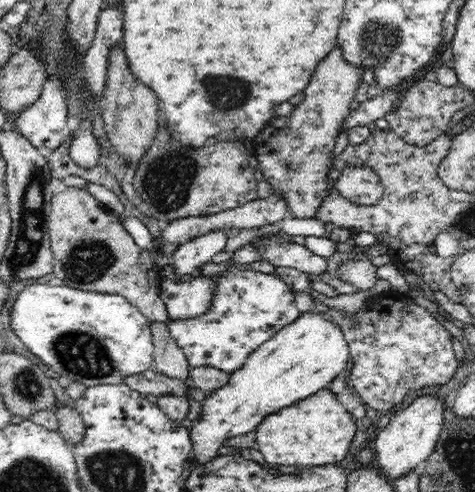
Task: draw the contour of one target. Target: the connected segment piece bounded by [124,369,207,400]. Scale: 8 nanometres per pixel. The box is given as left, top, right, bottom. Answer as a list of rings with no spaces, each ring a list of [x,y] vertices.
[[[154,369],[134,374],[134,376],[126,376],[124,383],[144,396],[154,394],[158,397],[164,396],[164,394],[173,394],[174,396],[186,396],[189,399],[202,400],[207,394],[198,388],[192,389],[188,393],[188,386],[182,379],[168,377]]]

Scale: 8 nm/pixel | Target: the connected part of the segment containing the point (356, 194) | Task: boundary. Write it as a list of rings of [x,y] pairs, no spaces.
[[[345,166],[334,182],[334,191],[360,206],[374,206],[384,195],[380,176],[369,166]]]

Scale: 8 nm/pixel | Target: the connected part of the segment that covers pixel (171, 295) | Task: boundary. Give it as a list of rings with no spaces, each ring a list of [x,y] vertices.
[[[219,274],[193,276],[174,282],[161,280],[161,298],[166,305],[167,321],[196,317],[205,313],[214,298]]]

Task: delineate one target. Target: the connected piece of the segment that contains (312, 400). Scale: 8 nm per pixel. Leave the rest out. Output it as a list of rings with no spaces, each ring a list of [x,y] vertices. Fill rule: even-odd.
[[[330,388],[316,391],[304,400],[269,414],[256,428],[258,450],[270,466],[319,467],[338,463],[346,457],[357,427],[352,413],[340,403]]]

